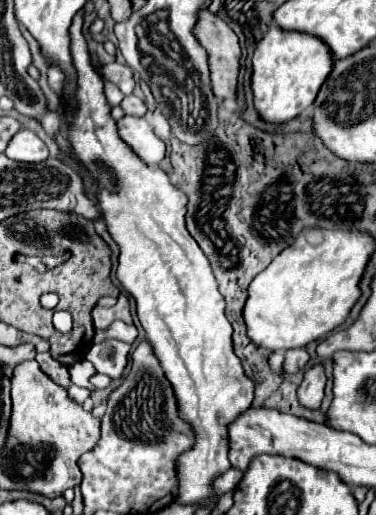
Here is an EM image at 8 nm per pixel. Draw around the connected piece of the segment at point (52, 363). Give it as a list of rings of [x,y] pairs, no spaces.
[[[38,353],[36,355],[36,361],[40,363],[40,367],[42,367],[42,371],[50,377],[50,379],[54,379],[58,385],[64,385],[64,387],[70,387],[70,373],[68,373],[68,369],[64,367],[64,365],[60,365],[50,353]]]

